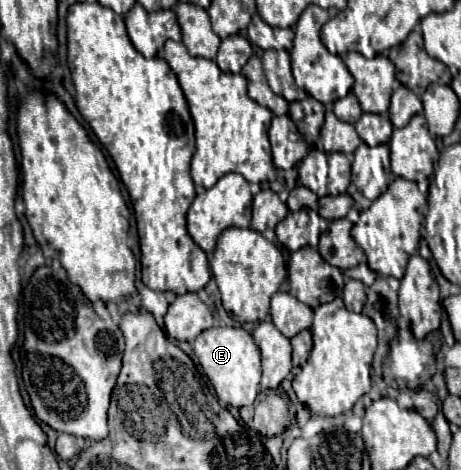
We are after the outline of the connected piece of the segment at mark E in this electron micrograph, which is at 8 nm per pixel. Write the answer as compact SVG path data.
M213 327L209 331L203 331L195 339L193 351L223 403L237 409L253 405L255 397L261 391L261 353L257 351L253 337L243 327Z

